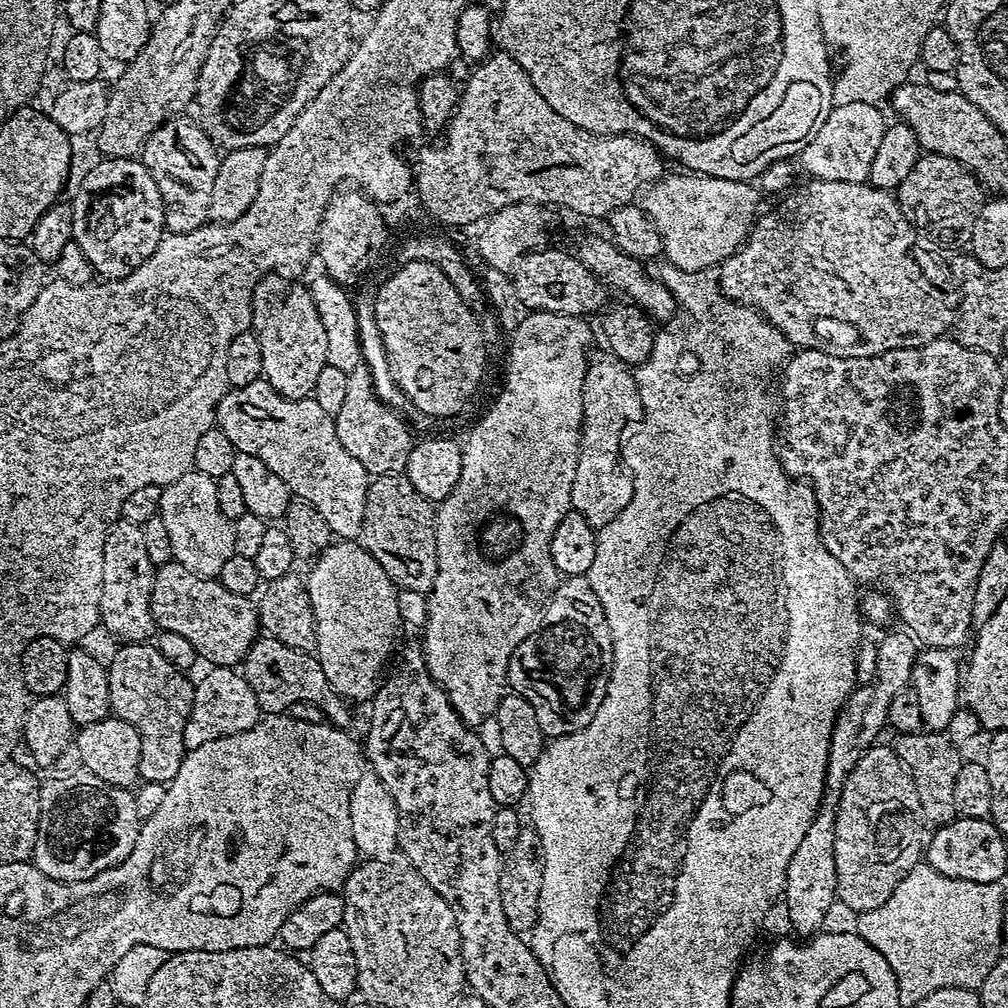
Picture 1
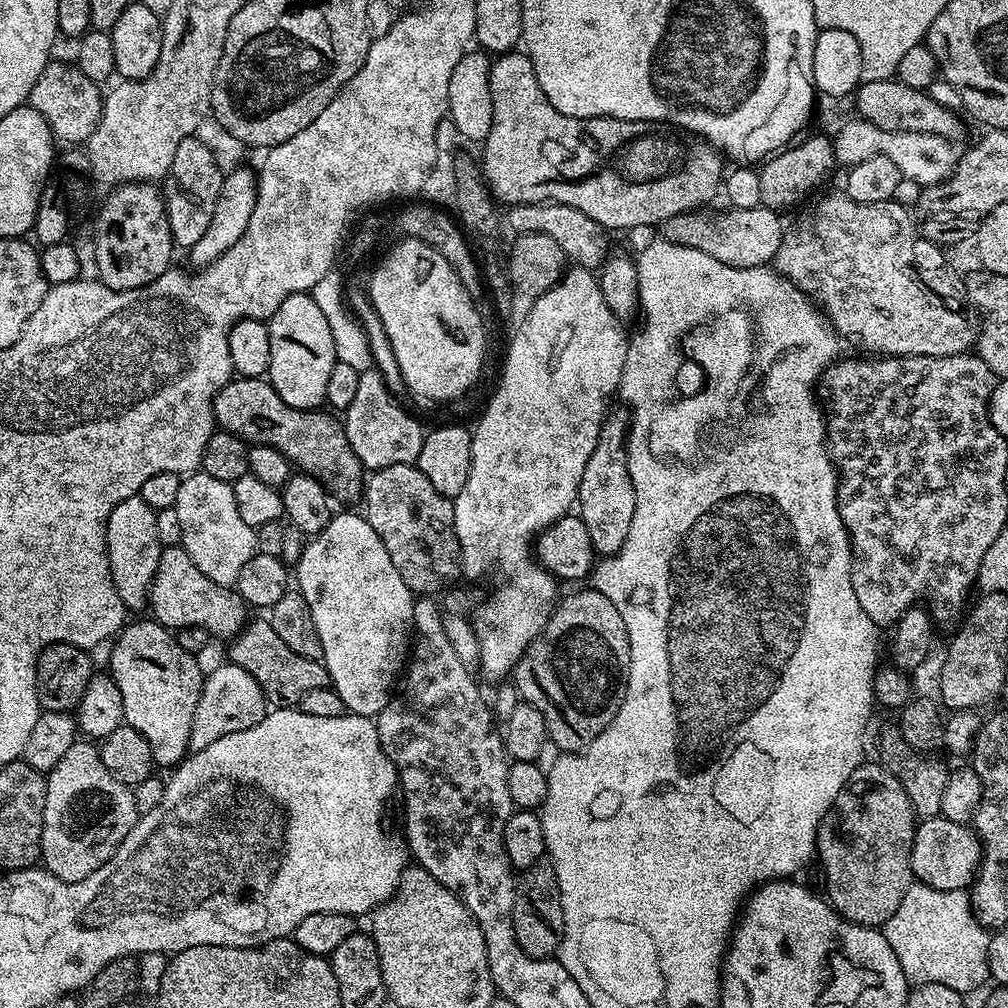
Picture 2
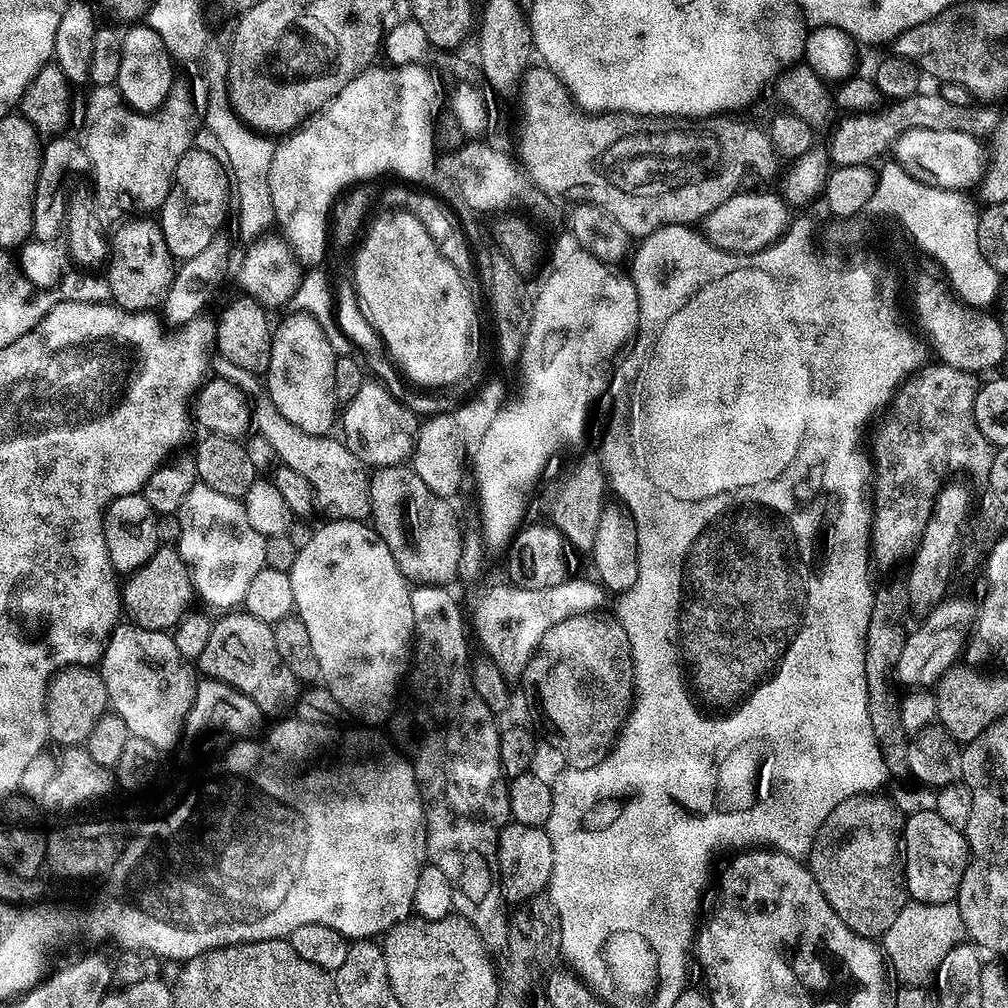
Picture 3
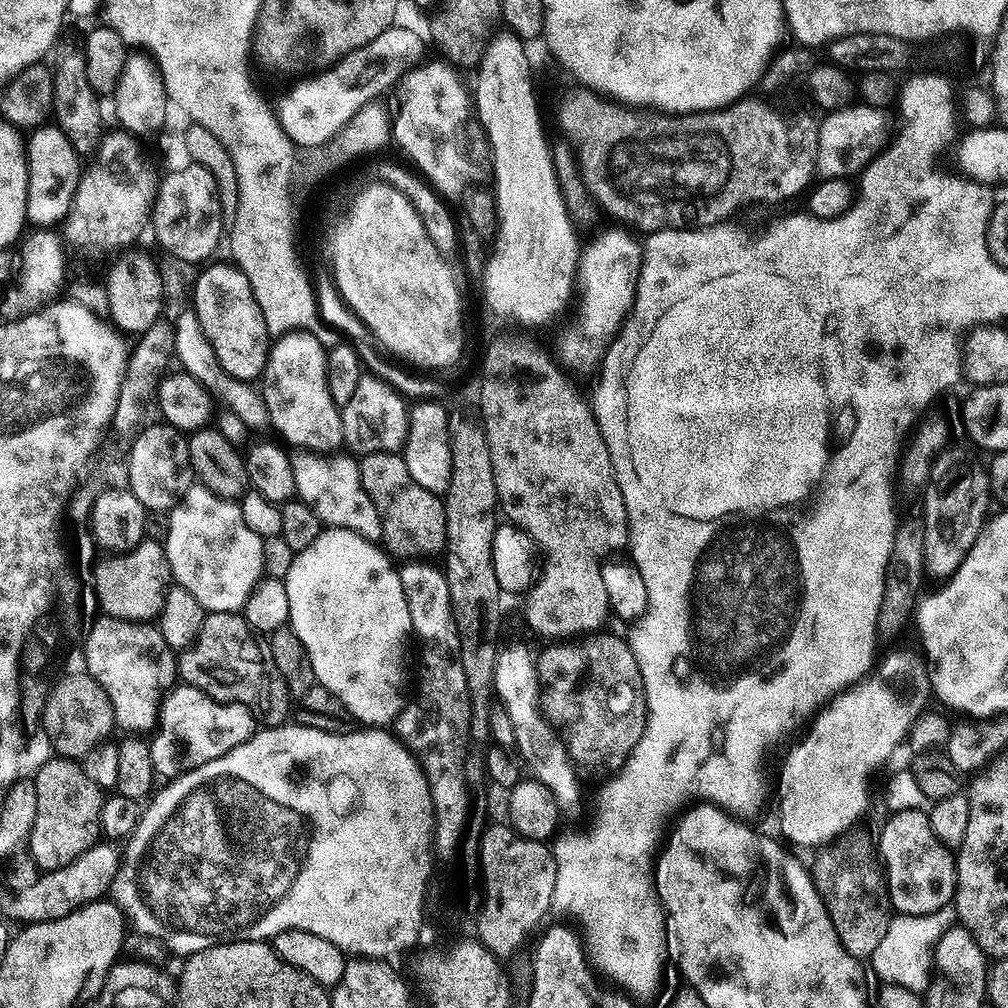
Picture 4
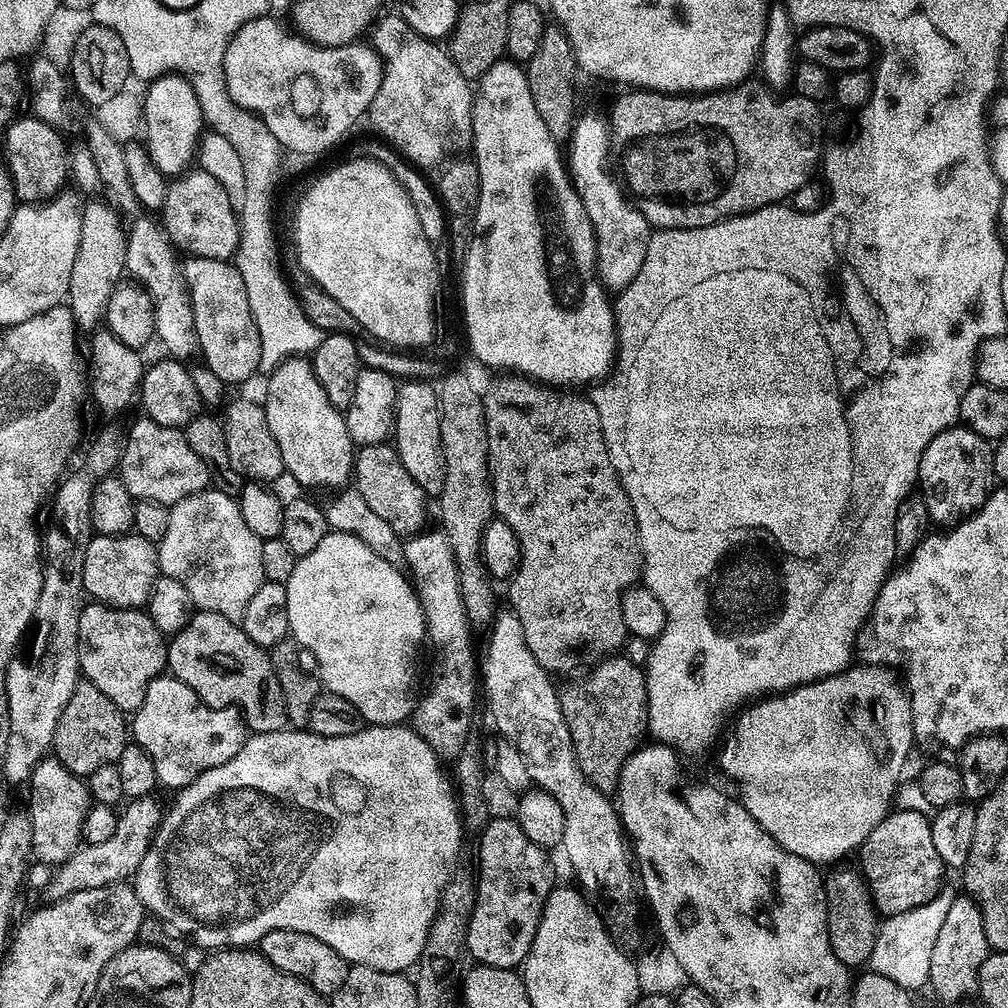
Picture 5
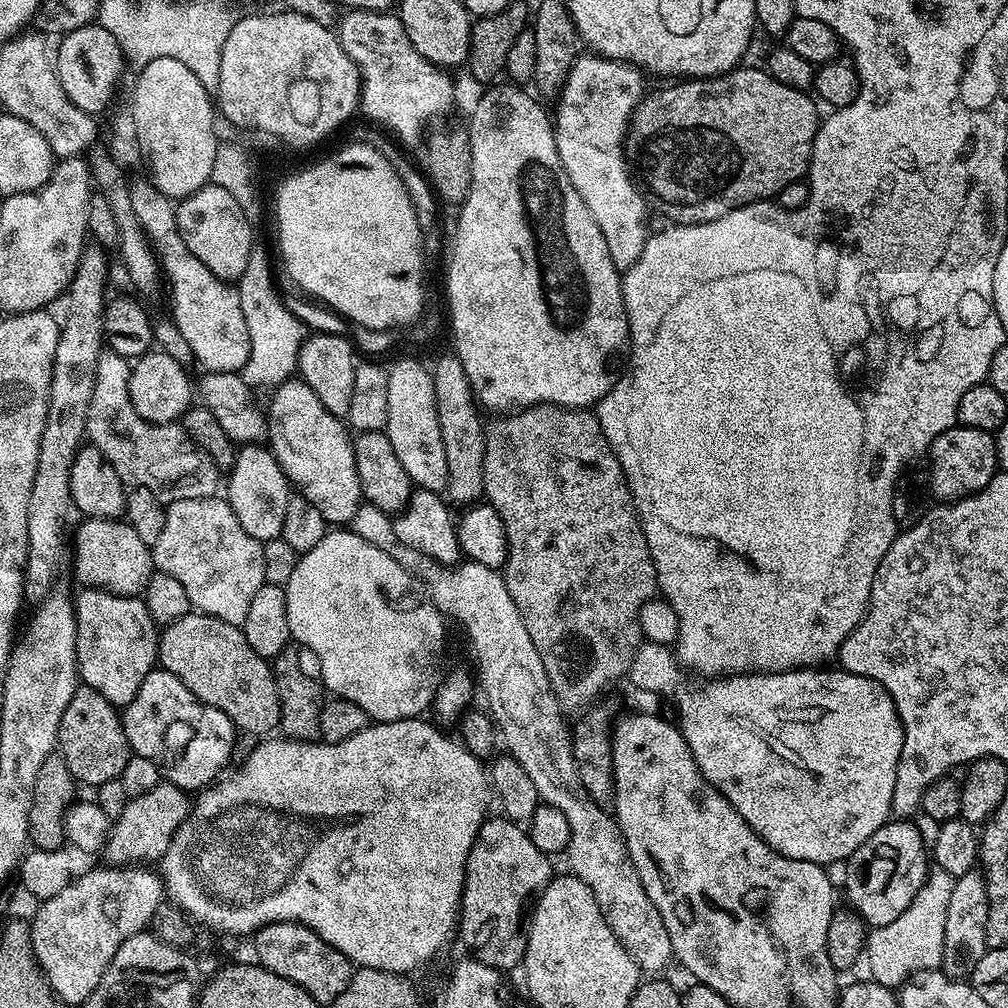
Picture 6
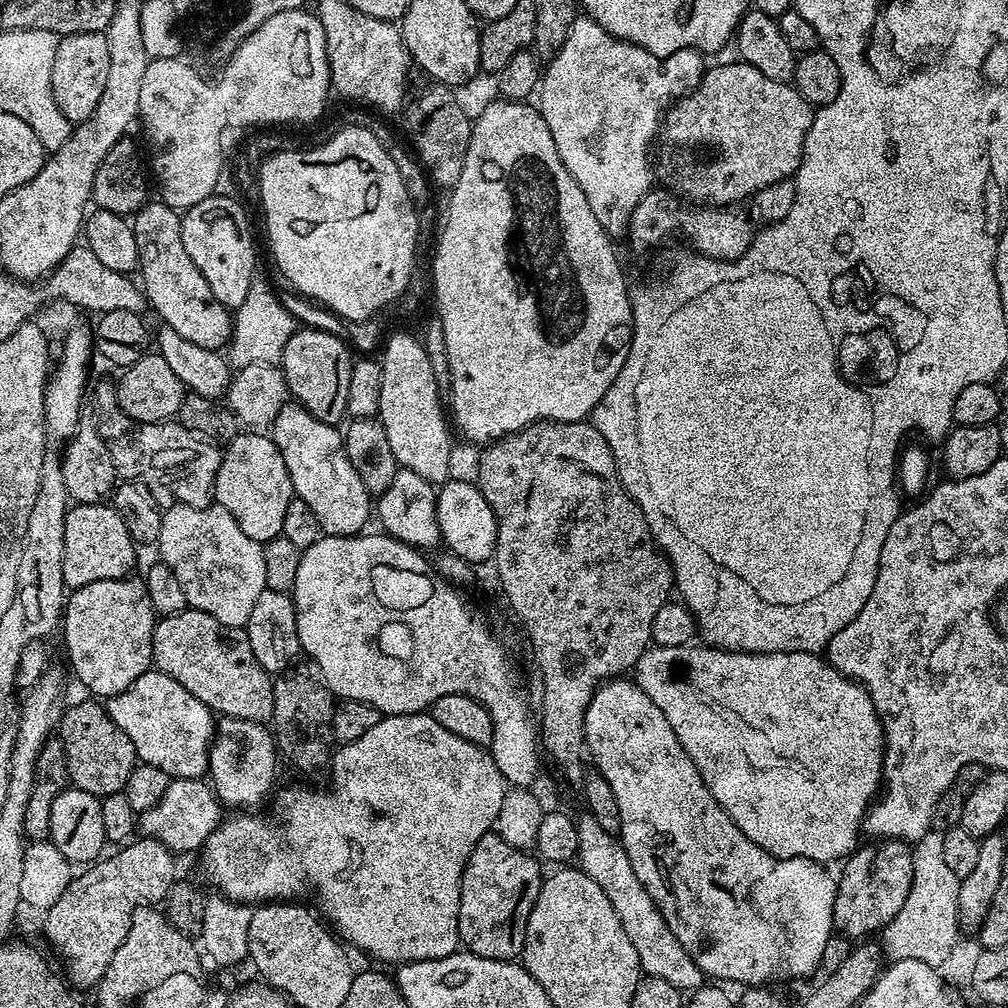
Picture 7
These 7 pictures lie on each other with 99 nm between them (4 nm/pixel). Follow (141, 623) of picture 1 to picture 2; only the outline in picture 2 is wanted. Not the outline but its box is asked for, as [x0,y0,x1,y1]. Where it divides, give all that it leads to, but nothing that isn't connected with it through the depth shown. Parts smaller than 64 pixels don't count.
[104,494,162,609]

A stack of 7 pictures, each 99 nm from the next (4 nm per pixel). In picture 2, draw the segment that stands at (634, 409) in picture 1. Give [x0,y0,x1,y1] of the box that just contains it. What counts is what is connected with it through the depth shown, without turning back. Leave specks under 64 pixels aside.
[576,415,634,554]

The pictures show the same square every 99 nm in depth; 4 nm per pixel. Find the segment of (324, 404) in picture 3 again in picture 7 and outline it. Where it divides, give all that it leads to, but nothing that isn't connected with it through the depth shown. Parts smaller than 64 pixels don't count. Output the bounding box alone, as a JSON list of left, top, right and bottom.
[270,402,374,536]

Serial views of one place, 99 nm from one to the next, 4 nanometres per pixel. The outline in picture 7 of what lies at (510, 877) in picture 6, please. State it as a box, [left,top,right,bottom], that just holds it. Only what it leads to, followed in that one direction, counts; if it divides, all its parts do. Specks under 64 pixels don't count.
[460,832,541,961]

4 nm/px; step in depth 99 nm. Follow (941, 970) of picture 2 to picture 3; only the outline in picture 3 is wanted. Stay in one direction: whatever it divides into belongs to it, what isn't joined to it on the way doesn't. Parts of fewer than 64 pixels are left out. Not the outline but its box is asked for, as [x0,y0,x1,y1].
[886,902,965,986]

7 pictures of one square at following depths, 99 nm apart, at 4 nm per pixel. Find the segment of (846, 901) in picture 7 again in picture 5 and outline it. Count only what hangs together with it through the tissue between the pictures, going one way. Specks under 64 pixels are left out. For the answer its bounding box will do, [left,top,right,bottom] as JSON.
[858,808,946,918]

